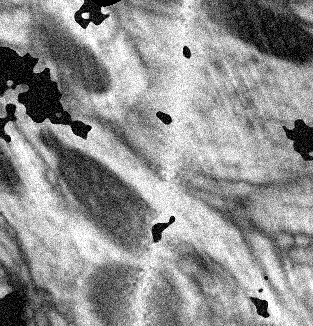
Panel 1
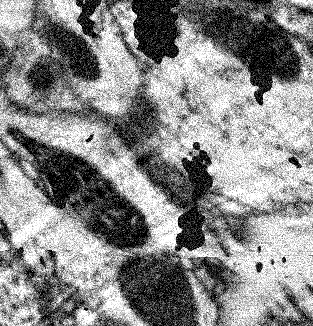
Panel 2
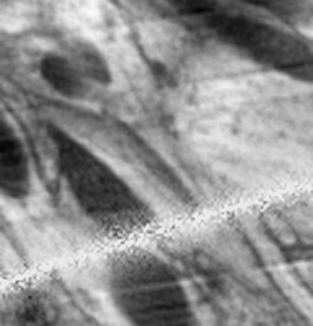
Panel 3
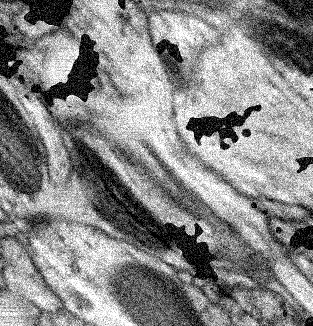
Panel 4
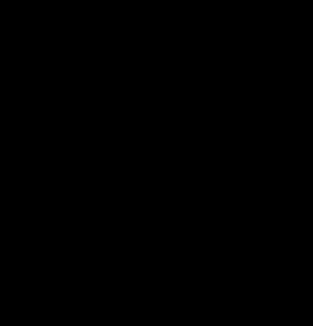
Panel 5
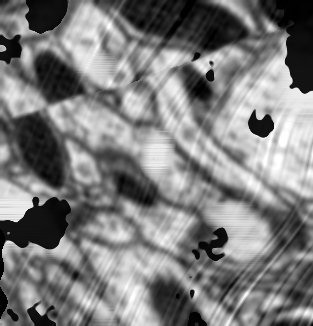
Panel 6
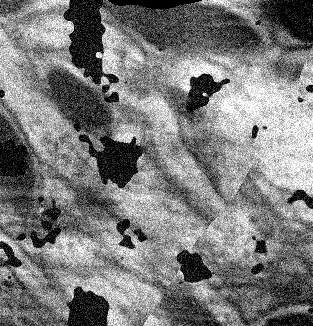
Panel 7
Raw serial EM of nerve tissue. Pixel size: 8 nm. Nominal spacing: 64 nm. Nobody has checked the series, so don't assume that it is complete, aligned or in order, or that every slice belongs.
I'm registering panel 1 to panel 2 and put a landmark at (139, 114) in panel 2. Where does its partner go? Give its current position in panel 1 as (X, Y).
(146, 126)

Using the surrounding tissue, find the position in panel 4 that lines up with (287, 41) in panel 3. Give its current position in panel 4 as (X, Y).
(293, 35)

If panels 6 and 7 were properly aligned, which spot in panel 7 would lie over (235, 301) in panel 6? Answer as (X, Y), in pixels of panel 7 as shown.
(239, 298)

